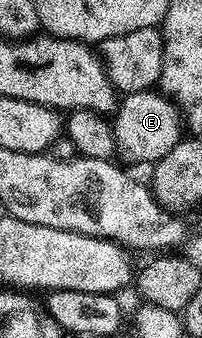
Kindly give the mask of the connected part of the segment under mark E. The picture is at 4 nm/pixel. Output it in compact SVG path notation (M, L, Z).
M157 90L122 95L115 113L113 137L117 152L137 164L152 165L162 160L183 139L183 115L177 104Z

